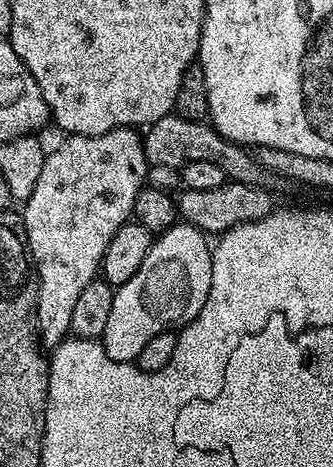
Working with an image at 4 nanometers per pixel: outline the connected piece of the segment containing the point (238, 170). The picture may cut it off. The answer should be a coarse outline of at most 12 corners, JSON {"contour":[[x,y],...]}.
{"contour":[[173,112],[143,135],[153,167],[206,160],[225,179],[273,189],[276,176],[215,126]]}

